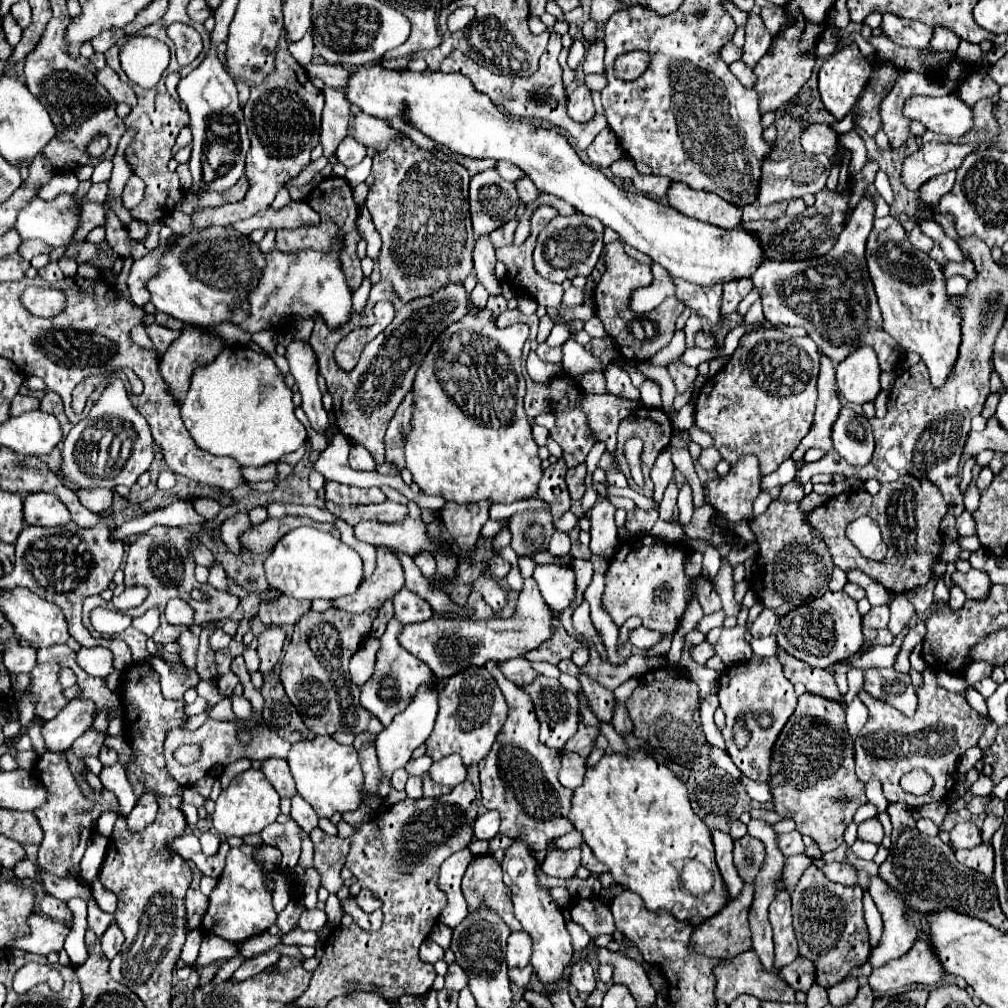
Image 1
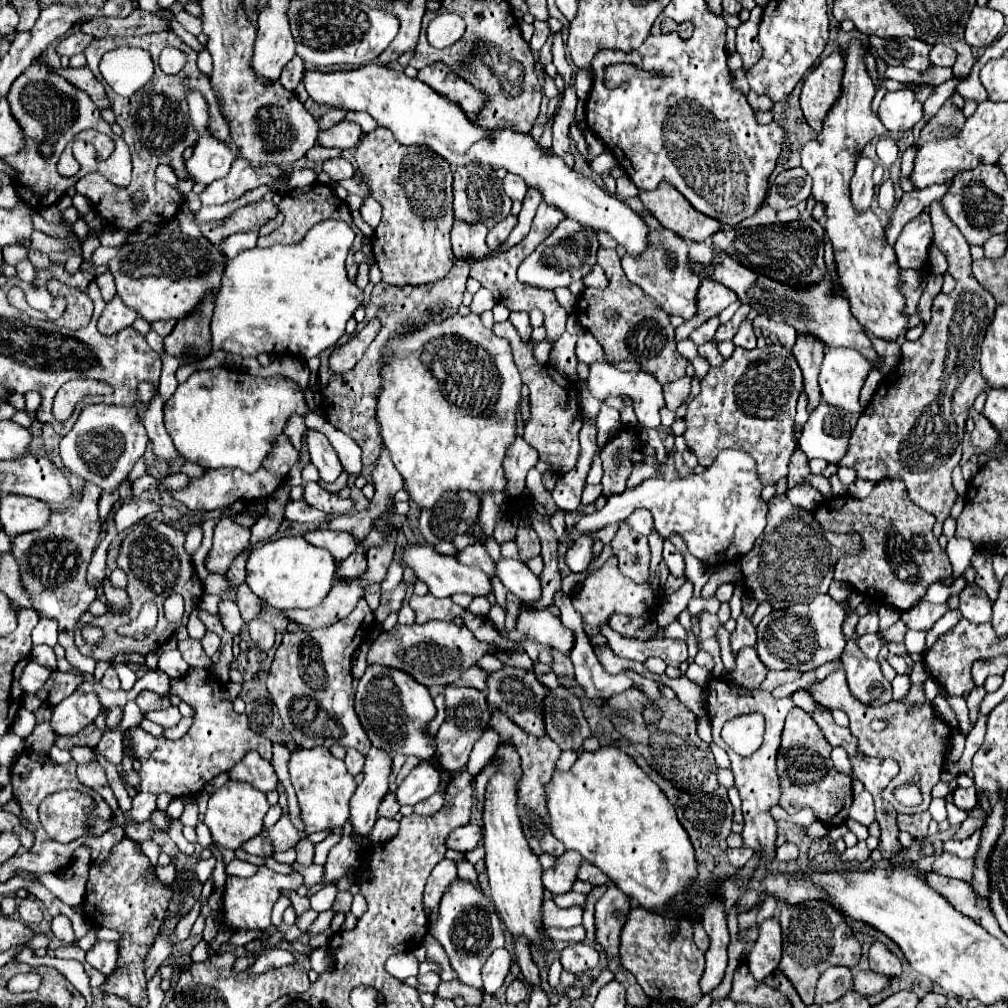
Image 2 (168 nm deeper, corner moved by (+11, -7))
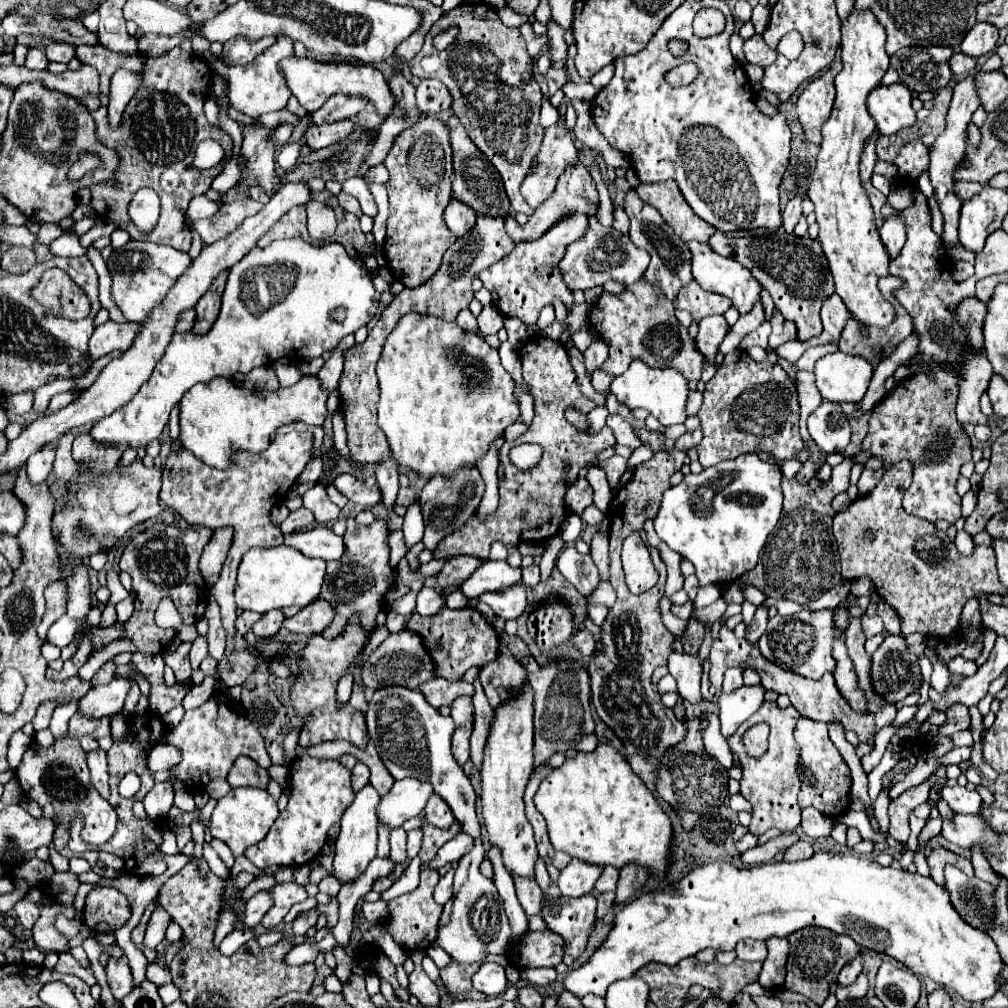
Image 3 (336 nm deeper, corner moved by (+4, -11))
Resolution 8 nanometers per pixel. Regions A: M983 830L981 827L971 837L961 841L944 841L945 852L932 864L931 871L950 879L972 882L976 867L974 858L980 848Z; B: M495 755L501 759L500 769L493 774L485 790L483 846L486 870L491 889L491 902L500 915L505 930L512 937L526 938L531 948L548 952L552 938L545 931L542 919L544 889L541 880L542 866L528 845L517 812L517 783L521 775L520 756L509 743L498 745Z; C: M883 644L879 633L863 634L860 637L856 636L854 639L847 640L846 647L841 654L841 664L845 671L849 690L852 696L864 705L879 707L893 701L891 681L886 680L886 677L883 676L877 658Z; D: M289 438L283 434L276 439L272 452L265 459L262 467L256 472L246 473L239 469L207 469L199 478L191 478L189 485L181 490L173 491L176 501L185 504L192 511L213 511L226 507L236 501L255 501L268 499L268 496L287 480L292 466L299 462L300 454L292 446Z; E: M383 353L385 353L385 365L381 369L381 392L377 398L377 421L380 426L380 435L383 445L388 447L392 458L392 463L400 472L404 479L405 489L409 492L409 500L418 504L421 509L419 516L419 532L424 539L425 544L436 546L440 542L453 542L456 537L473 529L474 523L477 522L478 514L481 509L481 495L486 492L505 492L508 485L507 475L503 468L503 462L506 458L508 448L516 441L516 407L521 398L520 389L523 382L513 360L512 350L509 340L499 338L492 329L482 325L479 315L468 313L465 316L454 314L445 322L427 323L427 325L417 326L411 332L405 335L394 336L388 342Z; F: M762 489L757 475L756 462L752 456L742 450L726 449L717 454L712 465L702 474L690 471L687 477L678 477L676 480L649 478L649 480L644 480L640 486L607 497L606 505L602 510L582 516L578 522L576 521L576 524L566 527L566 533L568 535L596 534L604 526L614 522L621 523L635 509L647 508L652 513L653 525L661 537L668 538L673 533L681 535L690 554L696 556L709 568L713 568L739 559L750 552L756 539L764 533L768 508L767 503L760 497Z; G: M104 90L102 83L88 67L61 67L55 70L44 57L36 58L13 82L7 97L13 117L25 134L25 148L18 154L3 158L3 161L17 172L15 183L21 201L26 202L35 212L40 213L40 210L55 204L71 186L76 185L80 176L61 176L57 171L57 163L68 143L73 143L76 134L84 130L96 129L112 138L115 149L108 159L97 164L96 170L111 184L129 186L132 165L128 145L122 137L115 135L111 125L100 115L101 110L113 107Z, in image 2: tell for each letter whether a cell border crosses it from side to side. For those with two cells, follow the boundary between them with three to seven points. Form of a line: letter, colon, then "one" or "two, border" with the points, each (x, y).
A: two, border (945, 852), (955, 853), (964, 859), (973, 859)
B: one
C: two, border (854, 638), (853, 642), (867, 657), (877, 659)
D: one
E: two, border (479, 496), (472, 491), (466, 490), (446, 492), (434, 505), (421, 509)
F: one
G: two, border (54, 71), (82, 89), (101, 109)

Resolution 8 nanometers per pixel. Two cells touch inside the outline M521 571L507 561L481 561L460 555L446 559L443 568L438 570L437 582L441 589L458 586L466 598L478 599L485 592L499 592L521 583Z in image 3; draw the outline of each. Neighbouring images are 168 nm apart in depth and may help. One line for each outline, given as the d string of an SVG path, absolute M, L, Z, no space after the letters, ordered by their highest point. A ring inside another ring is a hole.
M460 555L446 559L445 565L437 573L437 582L441 589L458 586L469 578L477 566L482 564L475 557Z
M487 559L477 566L467 580L460 583L460 593L468 599L478 599L485 592L499 592L521 583L521 569L511 567L507 561Z

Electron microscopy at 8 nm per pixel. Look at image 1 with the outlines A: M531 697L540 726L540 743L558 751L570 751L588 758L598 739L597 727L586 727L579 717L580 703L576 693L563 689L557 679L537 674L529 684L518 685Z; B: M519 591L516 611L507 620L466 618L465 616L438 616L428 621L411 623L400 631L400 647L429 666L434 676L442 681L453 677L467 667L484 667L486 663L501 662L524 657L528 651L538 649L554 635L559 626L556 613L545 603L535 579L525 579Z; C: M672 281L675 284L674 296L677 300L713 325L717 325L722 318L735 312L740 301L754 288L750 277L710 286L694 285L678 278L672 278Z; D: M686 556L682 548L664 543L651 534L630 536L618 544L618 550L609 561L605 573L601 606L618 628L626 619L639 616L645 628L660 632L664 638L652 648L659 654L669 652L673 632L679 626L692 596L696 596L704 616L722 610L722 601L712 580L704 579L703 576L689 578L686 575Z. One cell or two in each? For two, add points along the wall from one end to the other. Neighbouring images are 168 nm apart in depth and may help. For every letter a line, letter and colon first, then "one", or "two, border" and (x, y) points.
A: two, border (579, 717), (576, 730), (564, 743), (566, 750)
B: one
C: two, border (721, 285), (719, 314), (722, 317)
D: one

